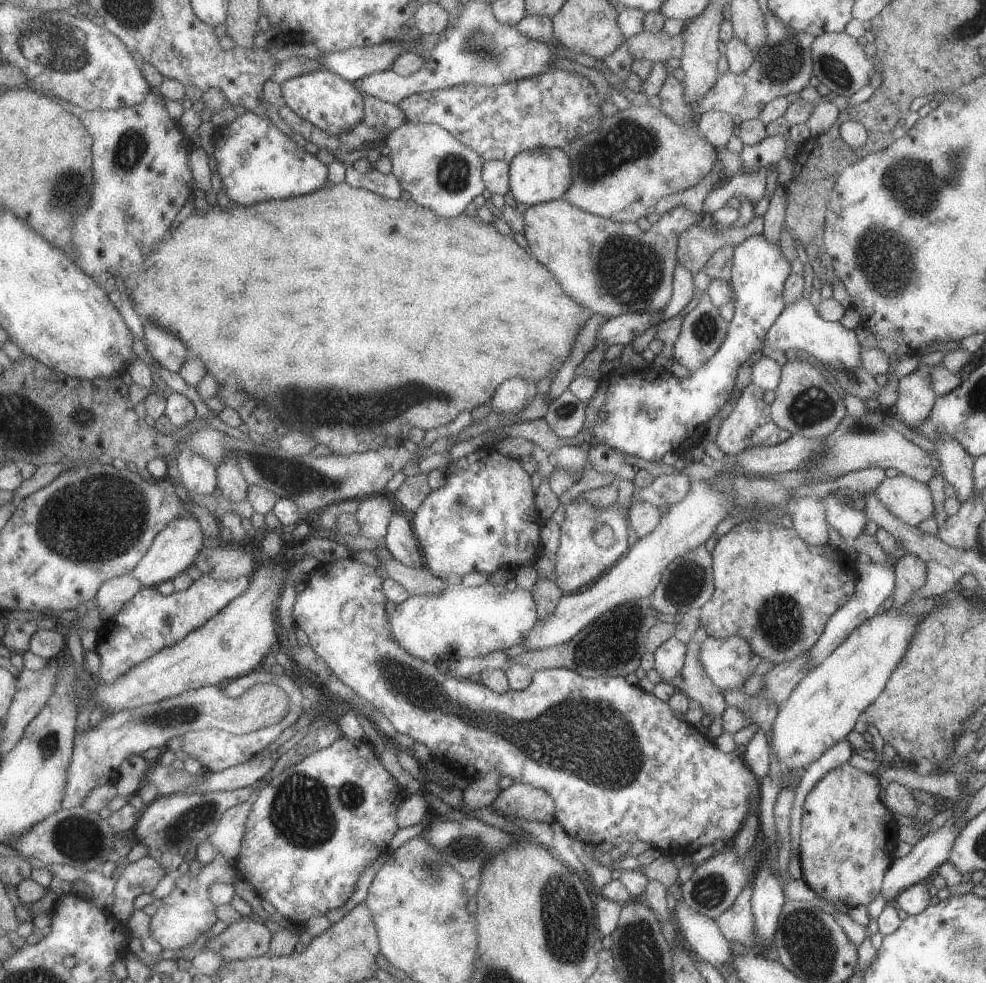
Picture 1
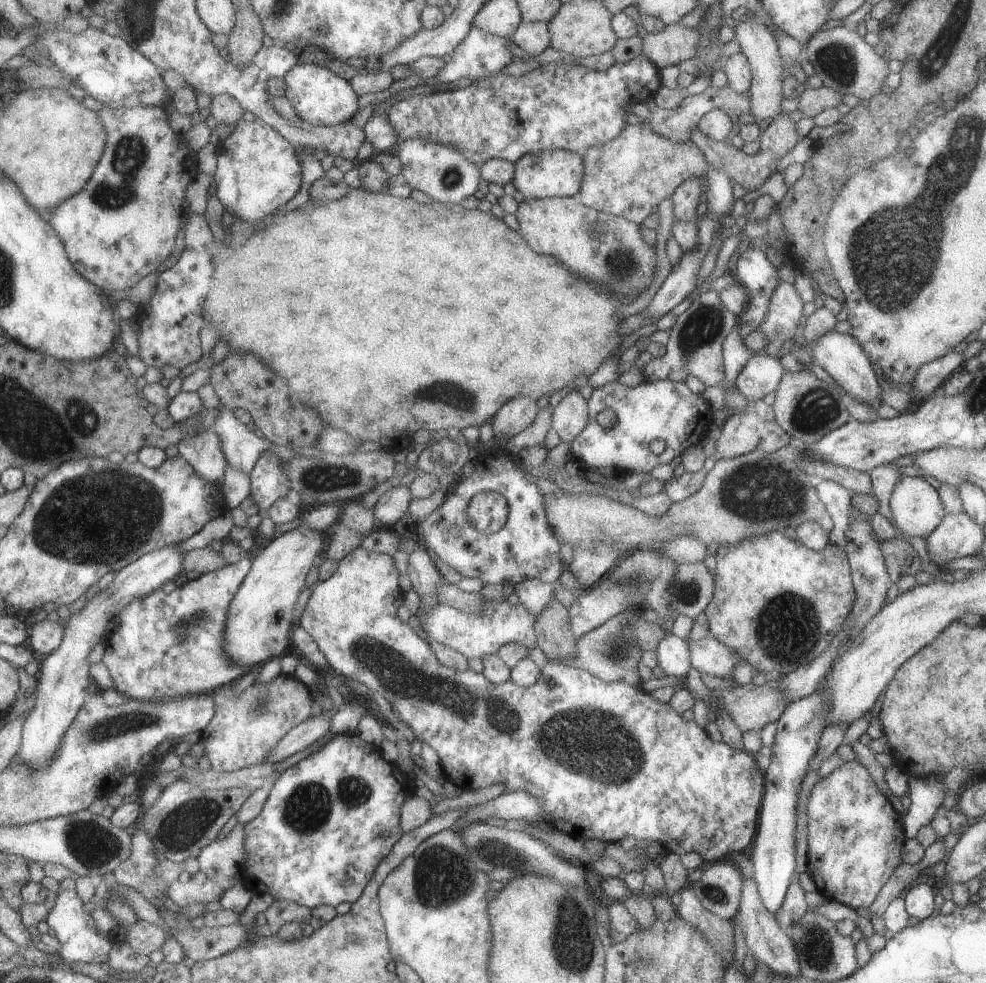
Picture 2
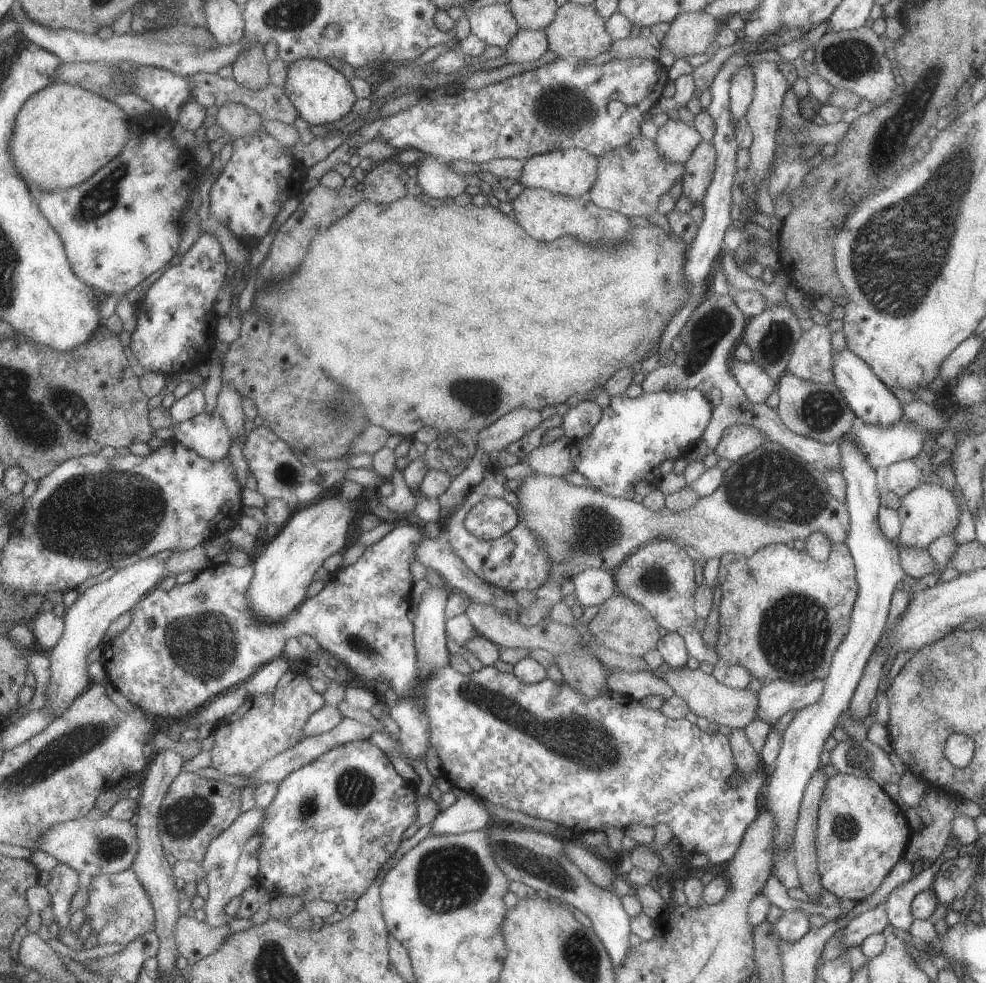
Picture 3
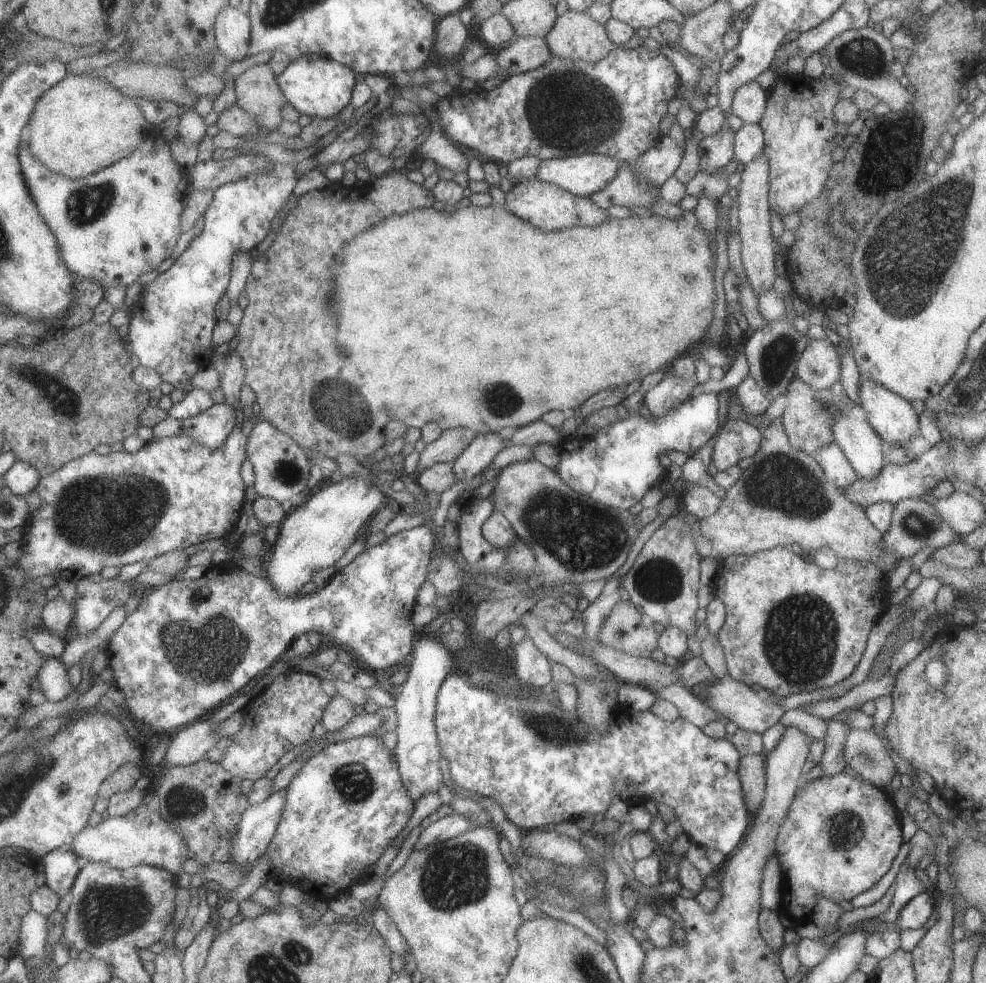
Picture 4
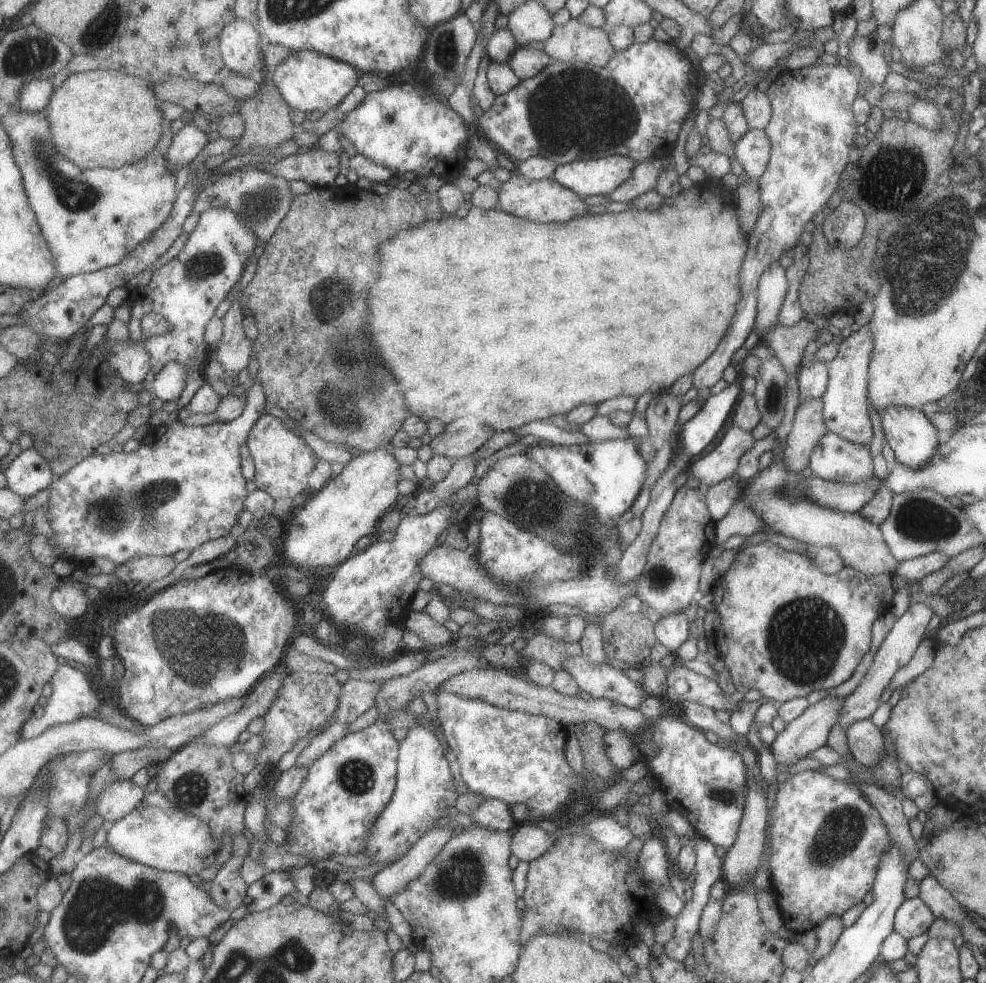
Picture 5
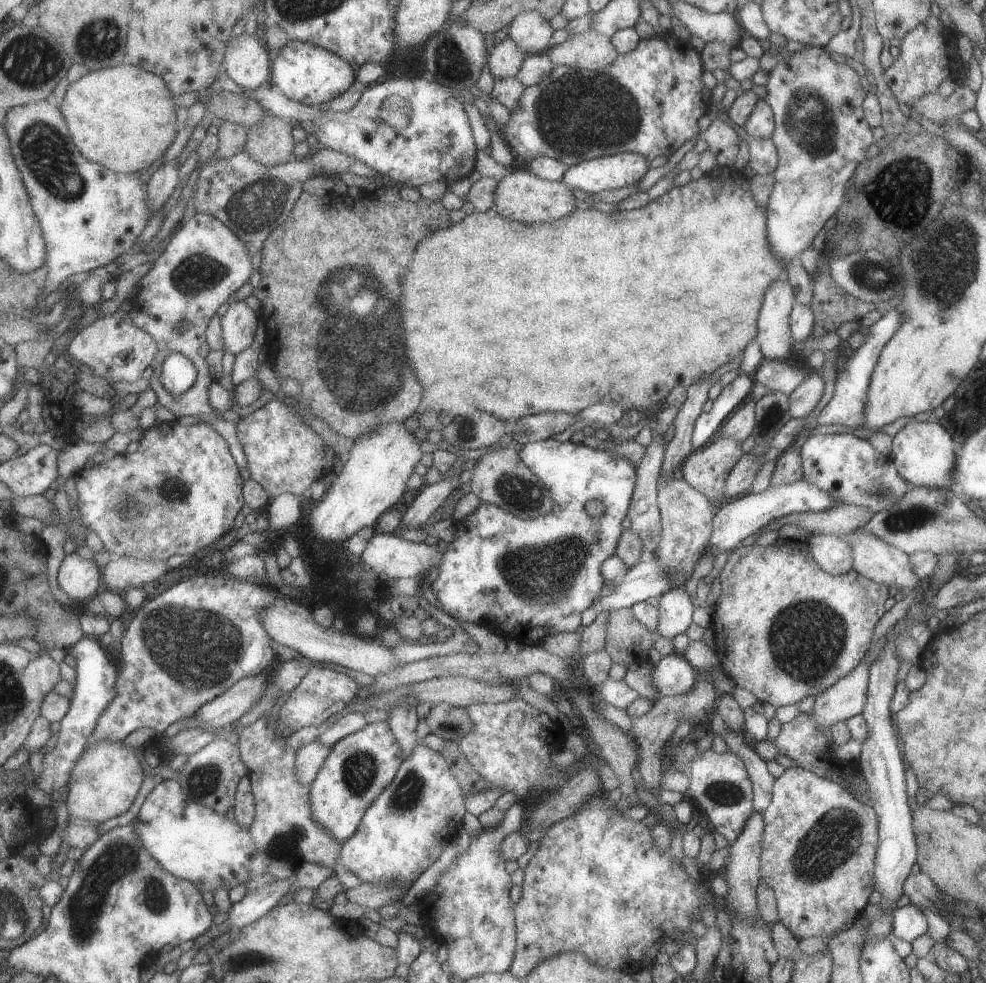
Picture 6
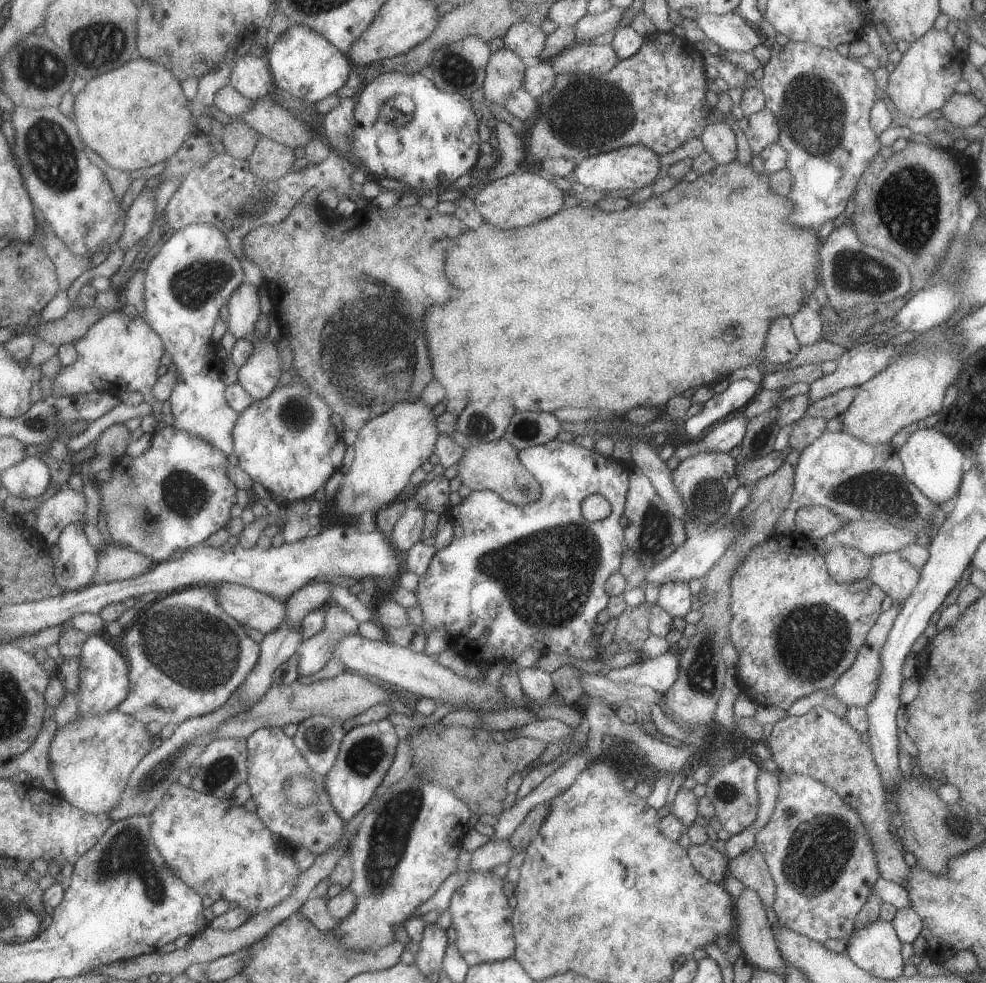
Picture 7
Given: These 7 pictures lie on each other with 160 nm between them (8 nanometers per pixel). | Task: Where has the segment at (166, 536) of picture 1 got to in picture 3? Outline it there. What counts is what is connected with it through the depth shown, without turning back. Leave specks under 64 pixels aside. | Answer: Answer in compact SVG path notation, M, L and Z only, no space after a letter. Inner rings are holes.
M150 557L132 566L120 569L109 580L93 585L65 611L65 634L59 645L53 649L51 658L51 684L47 690L47 708L57 710L57 718L67 714L77 698L85 694L93 685L89 675L89 653L101 645L109 626L125 612L132 612L137 603L170 576L165 561Z

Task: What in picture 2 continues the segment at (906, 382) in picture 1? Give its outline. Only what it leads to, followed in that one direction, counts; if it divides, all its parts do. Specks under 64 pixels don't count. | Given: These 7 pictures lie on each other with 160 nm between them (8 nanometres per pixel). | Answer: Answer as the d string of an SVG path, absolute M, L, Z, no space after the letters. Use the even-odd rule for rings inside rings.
M952 351L941 358L922 364L917 369L917 374L911 384L914 389L910 391L914 398L915 405L926 400L930 393L938 386L941 386L945 379L948 379L964 361L962 352Z

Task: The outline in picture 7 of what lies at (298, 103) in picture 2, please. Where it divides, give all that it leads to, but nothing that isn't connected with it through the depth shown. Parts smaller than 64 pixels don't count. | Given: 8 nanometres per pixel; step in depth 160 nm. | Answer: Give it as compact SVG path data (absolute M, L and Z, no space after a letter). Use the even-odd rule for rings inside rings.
M291 23L270 42L266 52L276 90L287 91L299 100L315 104L341 88L349 73L354 71L350 60L329 41L308 26Z

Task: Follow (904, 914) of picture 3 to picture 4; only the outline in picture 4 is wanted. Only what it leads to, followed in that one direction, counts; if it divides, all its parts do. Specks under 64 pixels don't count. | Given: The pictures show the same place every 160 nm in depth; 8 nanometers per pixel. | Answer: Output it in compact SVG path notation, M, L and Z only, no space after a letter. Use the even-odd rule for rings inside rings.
M901 862L899 866L899 872L895 878L895 888L893 888L893 898L889 908L875 916L874 920L878 920L883 923L894 923L897 920L899 910L907 904L911 898L917 896L921 892L928 892L932 888L932 884L922 885L921 881L915 876L914 868L911 868L907 862Z

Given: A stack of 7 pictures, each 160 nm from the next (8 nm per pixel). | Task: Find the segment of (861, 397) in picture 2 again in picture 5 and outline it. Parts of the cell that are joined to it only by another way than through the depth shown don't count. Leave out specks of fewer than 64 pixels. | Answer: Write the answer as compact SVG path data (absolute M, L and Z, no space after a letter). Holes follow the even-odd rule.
M885 406L878 412L883 429L884 442L888 444L897 464L909 468L921 468L929 456L933 456L937 448L937 429L919 409L905 406Z

